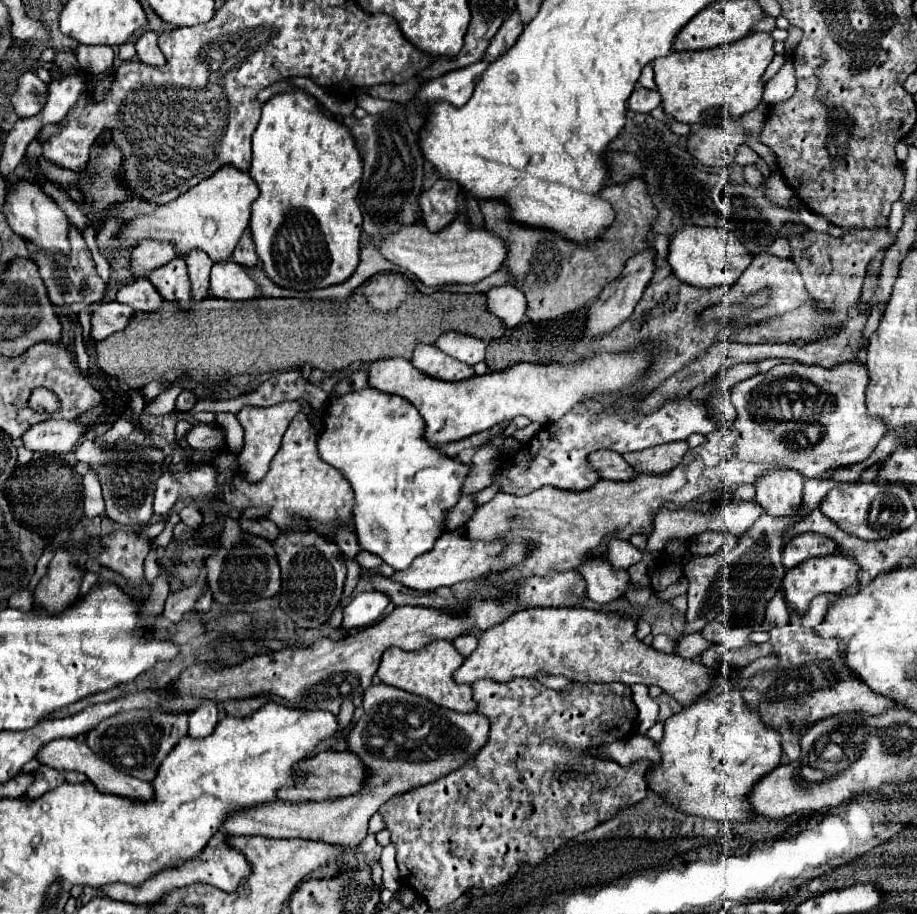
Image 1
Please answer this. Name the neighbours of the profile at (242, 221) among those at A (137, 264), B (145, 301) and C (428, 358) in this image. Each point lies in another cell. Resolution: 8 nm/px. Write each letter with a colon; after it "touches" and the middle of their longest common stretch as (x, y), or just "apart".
A: touches (159, 242)
B: apart
C: apart

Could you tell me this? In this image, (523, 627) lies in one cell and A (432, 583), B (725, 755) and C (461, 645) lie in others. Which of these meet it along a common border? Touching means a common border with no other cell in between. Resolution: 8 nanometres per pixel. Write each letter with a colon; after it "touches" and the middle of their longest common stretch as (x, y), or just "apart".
A: apart
B: touches (695, 701)
C: touches (474, 650)

